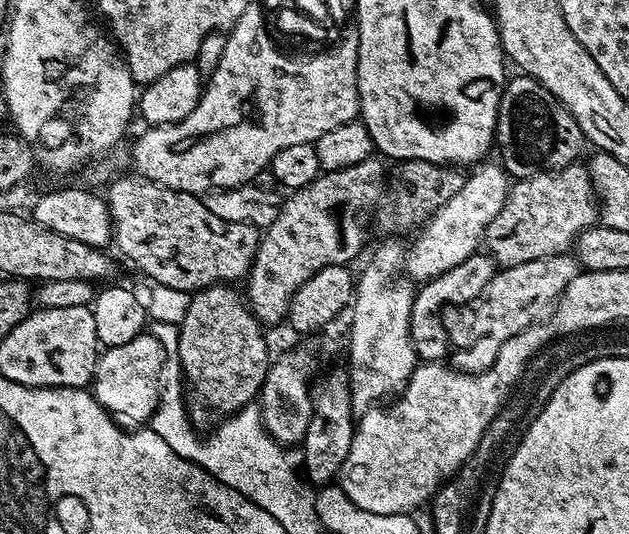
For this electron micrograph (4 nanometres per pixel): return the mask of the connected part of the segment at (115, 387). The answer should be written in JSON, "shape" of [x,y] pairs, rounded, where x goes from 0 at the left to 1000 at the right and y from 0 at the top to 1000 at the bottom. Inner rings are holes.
{"shape":[[[237,620],[219,624],[205,642],[165,652],[151,684],[148,734],[154,755],[191,790],[210,788],[221,800],[238,790],[253,758],[259,717],[259,682],[266,678],[256,642]]]}

